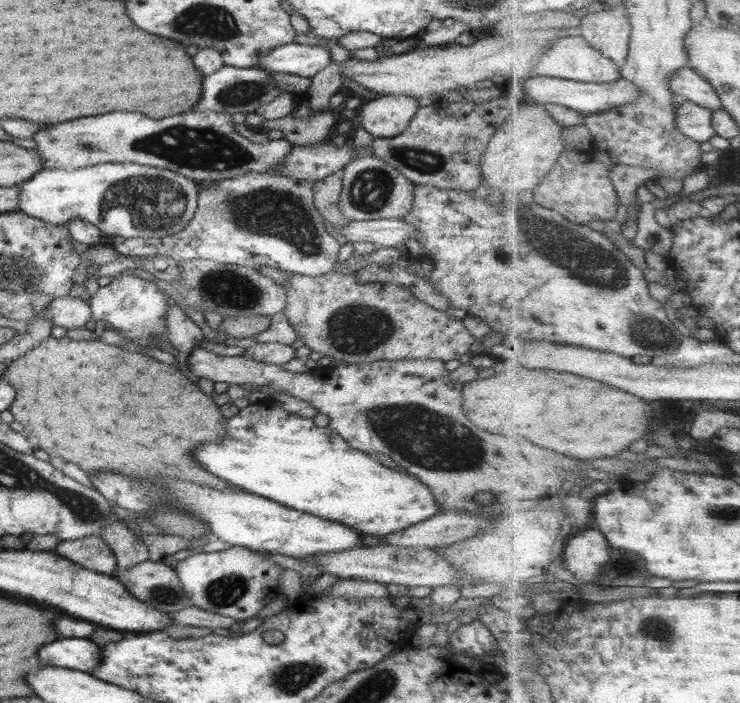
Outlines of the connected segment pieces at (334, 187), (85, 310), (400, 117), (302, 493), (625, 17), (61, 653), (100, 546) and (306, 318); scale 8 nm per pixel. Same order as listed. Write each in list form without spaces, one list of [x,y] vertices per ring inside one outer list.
[[[334,172],[314,184],[314,206],[324,220],[334,227],[334,230],[338,230],[340,225],[346,225],[350,221],[338,210],[338,199],[342,186],[342,174],[340,172]]]
[[[66,295],[55,298],[50,302],[50,306],[38,312],[38,315],[50,317],[52,326],[62,326],[70,331],[93,326],[89,301],[85,301],[82,297]]]
[[[381,95],[362,104],[357,111],[360,126],[378,138],[402,134],[419,109],[416,98],[402,95]]]
[[[271,402],[268,406],[253,404],[236,415],[226,418],[228,434],[220,444],[200,446],[194,456],[196,460],[218,478],[242,486],[250,494],[270,498],[282,506],[313,514],[332,522],[349,526],[361,535],[375,537],[401,532],[408,526],[436,517],[443,512],[432,491],[413,474],[396,472],[386,468],[374,456],[349,446],[329,426],[318,427],[313,418],[302,417],[286,411],[281,404]]]
[[[626,4],[612,10],[589,13],[581,19],[583,38],[620,66],[624,66],[632,51],[633,40],[630,11]]]
[[[64,638],[40,648],[40,660],[50,666],[90,673],[100,662],[100,645],[92,640]]]
[[[90,535],[76,540],[59,541],[54,552],[100,574],[110,575],[116,570],[117,560],[112,549],[98,535]]]
[[[285,271],[284,287],[287,290],[286,315],[292,328],[314,352],[330,356],[347,363],[369,363],[374,361],[397,361],[404,359],[432,359],[448,362],[471,355],[474,336],[466,329],[462,319],[450,316],[446,311],[436,310],[420,301],[410,288],[400,284],[362,282],[355,274],[338,271],[326,272],[322,276],[304,276]]]

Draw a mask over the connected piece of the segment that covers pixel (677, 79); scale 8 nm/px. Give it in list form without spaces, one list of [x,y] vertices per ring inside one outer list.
[[[692,66],[678,70],[670,80],[670,85],[682,100],[700,103],[712,110],[720,110],[724,106],[724,101],[716,87],[713,87],[710,80],[698,73]]]

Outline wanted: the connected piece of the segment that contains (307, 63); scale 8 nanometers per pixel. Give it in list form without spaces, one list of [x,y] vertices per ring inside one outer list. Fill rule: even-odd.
[[[289,43],[266,52],[256,67],[274,74],[284,72],[312,78],[331,62],[330,50],[324,46]]]

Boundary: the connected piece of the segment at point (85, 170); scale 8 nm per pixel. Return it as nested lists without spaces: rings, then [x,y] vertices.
[[[131,162],[123,163],[102,163],[92,166],[83,167],[82,169],[42,169],[31,180],[28,179],[20,184],[20,208],[19,210],[28,216],[38,218],[46,223],[53,225],[65,225],[76,219],[84,219],[86,222],[94,223],[104,235],[119,236],[124,238],[160,238],[181,231],[190,222],[197,206],[197,184],[186,178],[182,174],[174,173],[164,168],[155,168],[155,166],[146,166]]]

